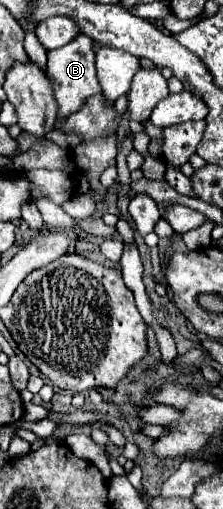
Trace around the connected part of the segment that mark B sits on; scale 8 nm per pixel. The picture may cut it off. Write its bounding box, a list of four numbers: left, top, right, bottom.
[46,33,100,117]

